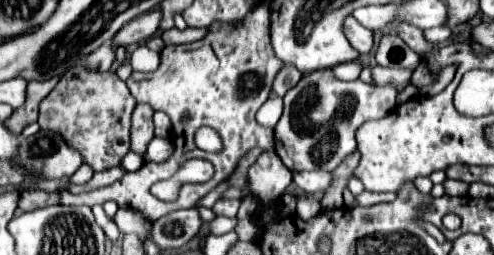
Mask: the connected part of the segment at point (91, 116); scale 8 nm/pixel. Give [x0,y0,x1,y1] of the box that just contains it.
[37,66,135,172]

